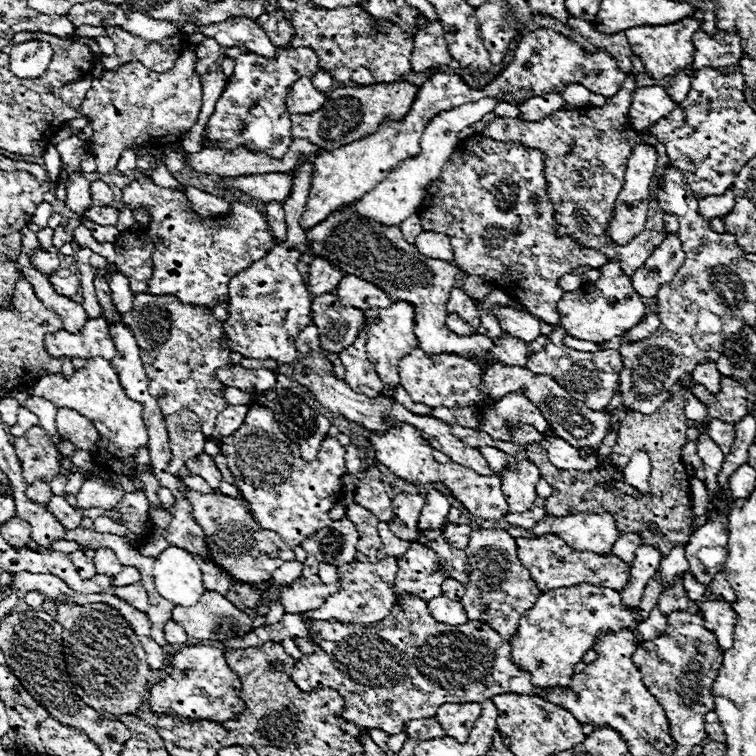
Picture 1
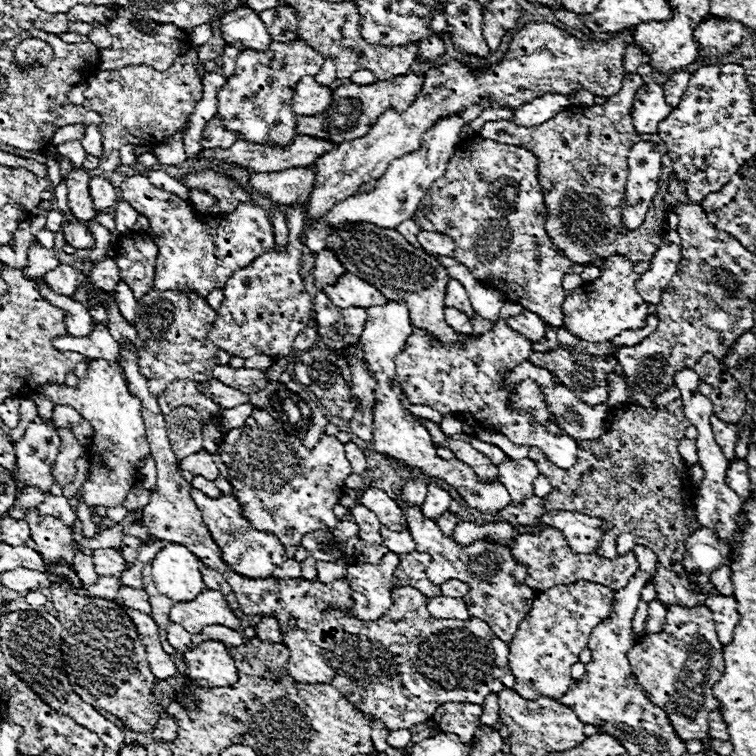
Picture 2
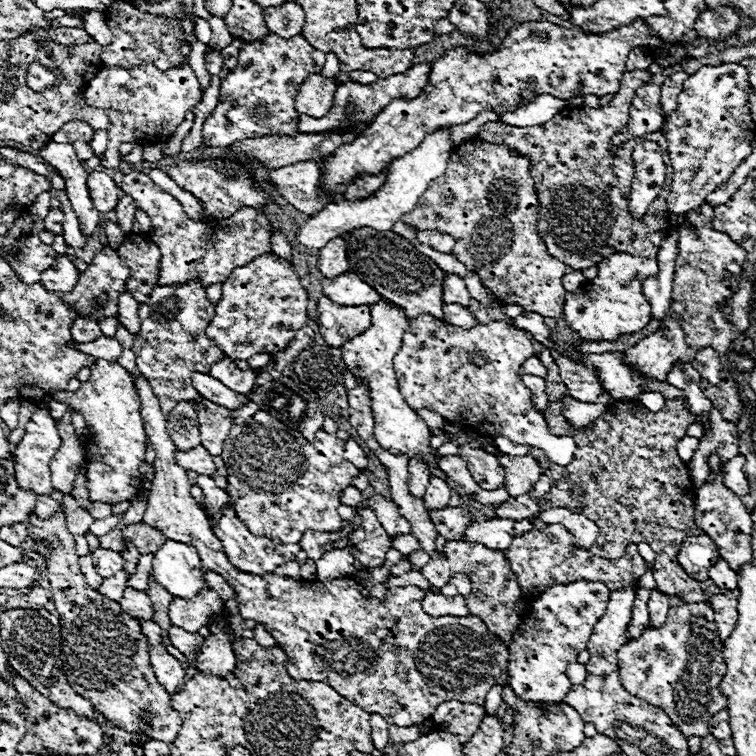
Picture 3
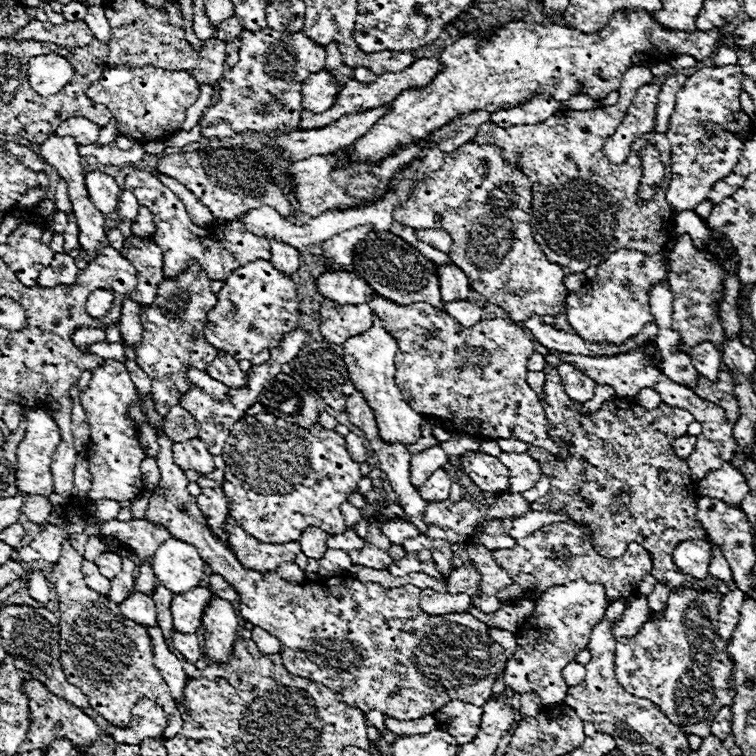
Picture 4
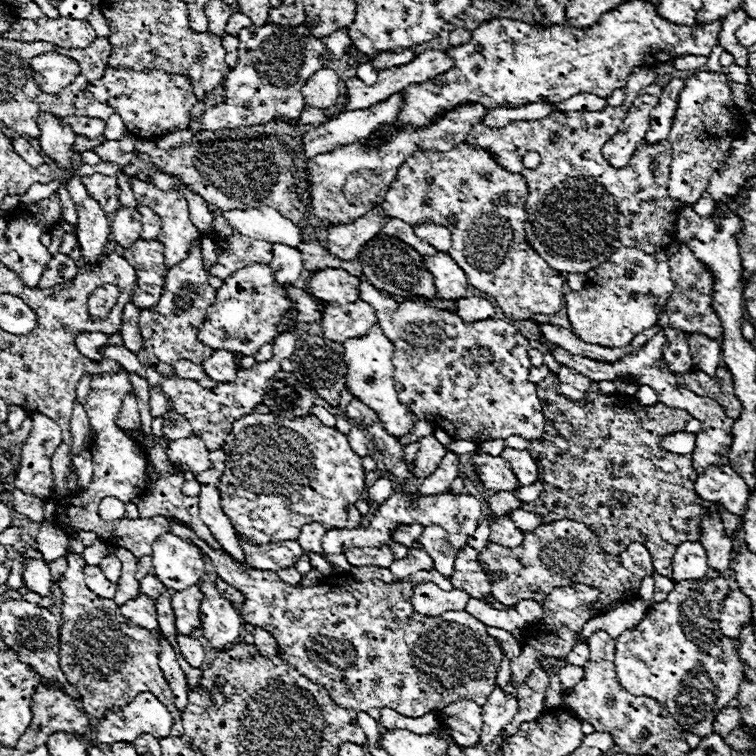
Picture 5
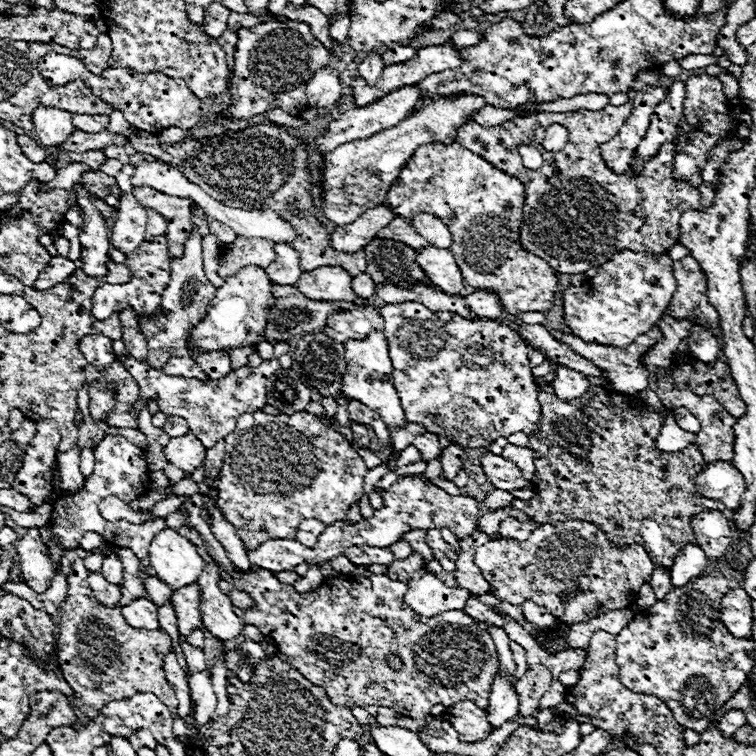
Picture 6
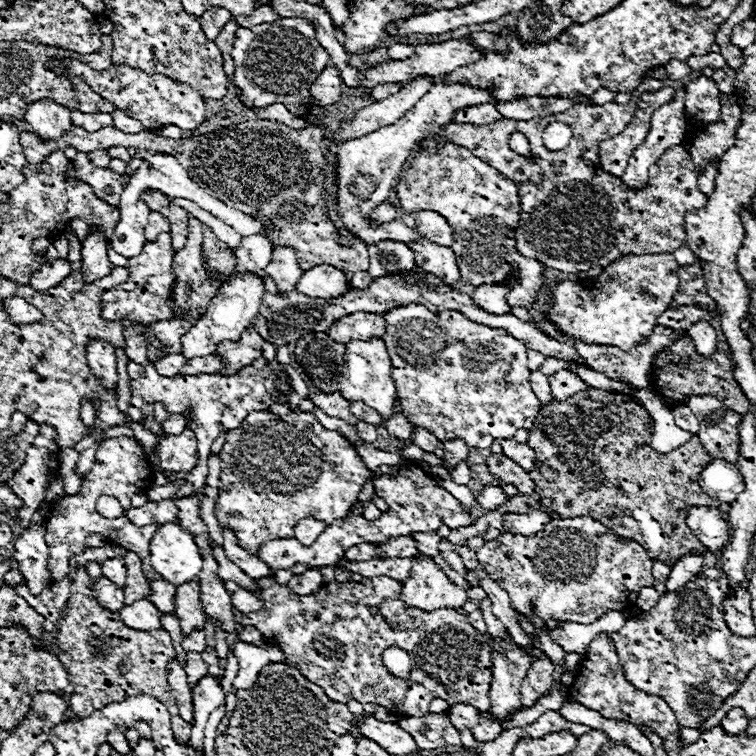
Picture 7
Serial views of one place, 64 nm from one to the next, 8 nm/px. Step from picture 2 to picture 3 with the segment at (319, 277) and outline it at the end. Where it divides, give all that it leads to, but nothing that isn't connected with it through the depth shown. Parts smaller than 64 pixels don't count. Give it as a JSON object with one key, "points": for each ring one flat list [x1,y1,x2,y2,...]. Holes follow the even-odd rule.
{"points":[[342,234,336,236,334,240,330,240,324,248,320,248,320,272,326,278,334,278,342,272,348,272,350,264,346,258,346,240,350,238,350,234]]}

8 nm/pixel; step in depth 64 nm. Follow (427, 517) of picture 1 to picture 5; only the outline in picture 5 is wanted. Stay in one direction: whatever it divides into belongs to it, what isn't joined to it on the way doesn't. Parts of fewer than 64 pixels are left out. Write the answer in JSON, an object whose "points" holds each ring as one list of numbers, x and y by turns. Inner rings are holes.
{"points":[[446,450,444,460,440,462,440,466,434,470,432,476,428,476,422,486,420,492,422,496,430,496,430,494,438,494,438,492,446,492,448,486,452,484,452,480,458,476,458,454,454,454,452,450]]}

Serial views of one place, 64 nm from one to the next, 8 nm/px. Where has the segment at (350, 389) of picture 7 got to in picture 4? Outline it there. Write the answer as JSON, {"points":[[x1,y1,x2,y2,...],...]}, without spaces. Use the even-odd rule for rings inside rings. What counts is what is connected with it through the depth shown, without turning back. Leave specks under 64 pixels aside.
{"points":[[374,316,372,328,366,330,364,334,358,334,358,336,352,336,350,340,346,340,342,344,342,348,344,348,344,362,350,372,350,382,358,392,362,392,368,406,374,410,382,440,400,442,404,446,420,440,422,438,420,436,420,422,424,418,418,416,418,412,414,412,400,396,400,390,394,382,394,354,398,350,398,344,382,328,380,318]]}

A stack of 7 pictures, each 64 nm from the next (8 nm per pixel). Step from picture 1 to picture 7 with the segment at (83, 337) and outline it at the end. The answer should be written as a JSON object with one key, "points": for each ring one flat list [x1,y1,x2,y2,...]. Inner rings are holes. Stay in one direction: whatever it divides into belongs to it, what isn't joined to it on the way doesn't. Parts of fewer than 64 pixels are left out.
{"points":[[276,360,267,363,264,369,257,369,254,366,242,368,242,372,234,376,220,376,220,374,198,374,198,376,178,376,178,378,166,378,156,372,156,368,146,362,146,364,134,364,128,362,128,376,130,376,130,386,132,386,132,398,128,406,128,416,134,422,140,422,140,408,142,402,164,402,168,412,186,412,192,408,194,412,194,422,188,424,188,428,194,430,196,440,198,440,198,456,200,462,187,474,186,481,193,485,194,492,203,488,208,476,208,452,212,442,218,438,222,430,232,430,238,428,244,418,254,412,254,410,268,410,274,402,264,386,266,376,278,366]]}

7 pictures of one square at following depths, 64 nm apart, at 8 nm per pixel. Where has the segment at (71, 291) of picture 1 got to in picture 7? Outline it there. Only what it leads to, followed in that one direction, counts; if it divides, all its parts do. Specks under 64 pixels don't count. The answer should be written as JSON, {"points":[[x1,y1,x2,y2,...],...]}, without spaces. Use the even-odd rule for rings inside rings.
{"points":[[56,260,52,264,44,264,40,270,36,270,32,276,30,276,30,286,36,288,36,290,48,290,56,284,60,284,66,276,70,276,72,272,72,266,68,260]]}

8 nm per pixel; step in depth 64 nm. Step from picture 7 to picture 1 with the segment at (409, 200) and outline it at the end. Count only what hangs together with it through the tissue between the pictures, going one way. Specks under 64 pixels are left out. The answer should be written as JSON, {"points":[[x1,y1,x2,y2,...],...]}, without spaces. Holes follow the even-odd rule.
{"points":[[474,134,472,140,462,140,446,164,442,176,430,184,426,198,418,208,418,218,424,230,436,230,450,236,454,262,464,266,472,276,482,276,502,288,510,298,518,300,524,310,538,316,542,322,556,326,560,324,560,314,556,310,562,298,562,288,558,280,578,266,600,268,606,264,608,256,602,252,586,250,576,246,568,238,558,238,554,234,554,208,546,196,544,180,544,156,534,148,522,144,508,144,490,140,482,134]]}

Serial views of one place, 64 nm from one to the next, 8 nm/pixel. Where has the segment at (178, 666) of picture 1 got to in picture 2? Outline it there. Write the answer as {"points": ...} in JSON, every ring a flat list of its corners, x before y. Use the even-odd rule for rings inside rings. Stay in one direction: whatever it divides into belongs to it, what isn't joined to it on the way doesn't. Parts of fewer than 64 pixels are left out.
{"points":[[206,640,194,650,184,654,186,678,196,680,200,686,232,686,238,680,236,664,228,648,220,640]]}

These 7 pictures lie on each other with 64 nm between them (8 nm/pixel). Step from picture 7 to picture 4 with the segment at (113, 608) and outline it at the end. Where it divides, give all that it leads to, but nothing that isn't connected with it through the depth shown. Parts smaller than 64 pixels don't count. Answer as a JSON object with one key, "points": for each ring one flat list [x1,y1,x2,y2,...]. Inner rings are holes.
{"points":[[84,560,82,562,82,574,84,574,84,580,86,580,86,584,90,586,90,588,94,588,98,594,102,594,102,596,108,596,108,592,110,592,110,580,106,580,100,572,98,572,98,566,94,564,94,562,88,562,88,560]]}

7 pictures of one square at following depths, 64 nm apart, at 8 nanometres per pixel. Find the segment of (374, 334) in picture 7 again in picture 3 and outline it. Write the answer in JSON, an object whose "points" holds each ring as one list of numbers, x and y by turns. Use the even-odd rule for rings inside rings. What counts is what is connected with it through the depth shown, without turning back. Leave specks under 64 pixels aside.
{"points":[[326,296,318,300,318,326,326,344,340,348,370,326,370,306,338,306]]}

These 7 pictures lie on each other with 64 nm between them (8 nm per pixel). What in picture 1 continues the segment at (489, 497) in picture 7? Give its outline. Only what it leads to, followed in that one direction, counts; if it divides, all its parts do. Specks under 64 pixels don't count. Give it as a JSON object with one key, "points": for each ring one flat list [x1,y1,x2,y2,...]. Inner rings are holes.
{"points":[[538,496,538,498,534,500,534,504,532,504,530,510,526,510,526,512,516,512,516,514,508,512,508,514,504,514,504,520,506,520,508,524,512,524,512,526,522,526,522,528,530,530,530,528,536,526,536,522,538,522,544,514,546,514,546,510,544,510,544,498]]}

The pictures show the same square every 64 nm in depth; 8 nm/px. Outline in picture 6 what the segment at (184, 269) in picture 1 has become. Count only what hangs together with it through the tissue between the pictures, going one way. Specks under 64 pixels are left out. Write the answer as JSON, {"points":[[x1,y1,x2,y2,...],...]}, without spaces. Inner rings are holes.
{"points":[[134,188,134,196,146,204,146,208,154,208,158,214,164,216,168,230,168,248,170,248,170,256,178,258,182,256,184,244,190,236,192,230,192,222,190,222,190,202,186,198,178,198,178,196,168,196,162,194,154,188],[238,236,234,244,228,244,228,254,220,262,220,276,232,276,246,266,266,268,274,260,274,242,264,238]]}

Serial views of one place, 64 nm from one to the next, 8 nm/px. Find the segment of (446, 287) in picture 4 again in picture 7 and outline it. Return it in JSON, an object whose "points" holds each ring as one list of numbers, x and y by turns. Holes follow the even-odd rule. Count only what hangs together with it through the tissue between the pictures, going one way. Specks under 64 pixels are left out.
{"points":[[420,234,418,242,410,242,410,248,416,254,416,266,434,272,436,276,444,278,444,284,454,286,460,280,458,264,456,264,456,254,450,248,444,248,440,244,430,242]]}

